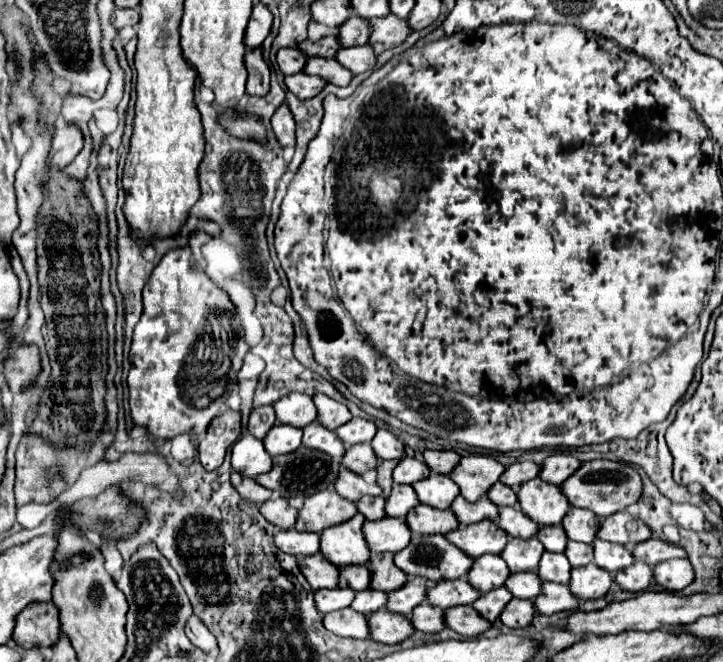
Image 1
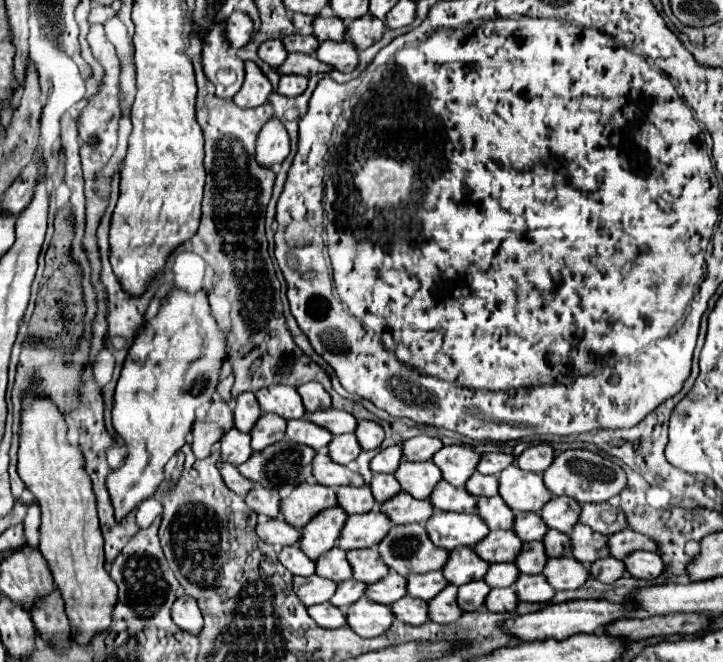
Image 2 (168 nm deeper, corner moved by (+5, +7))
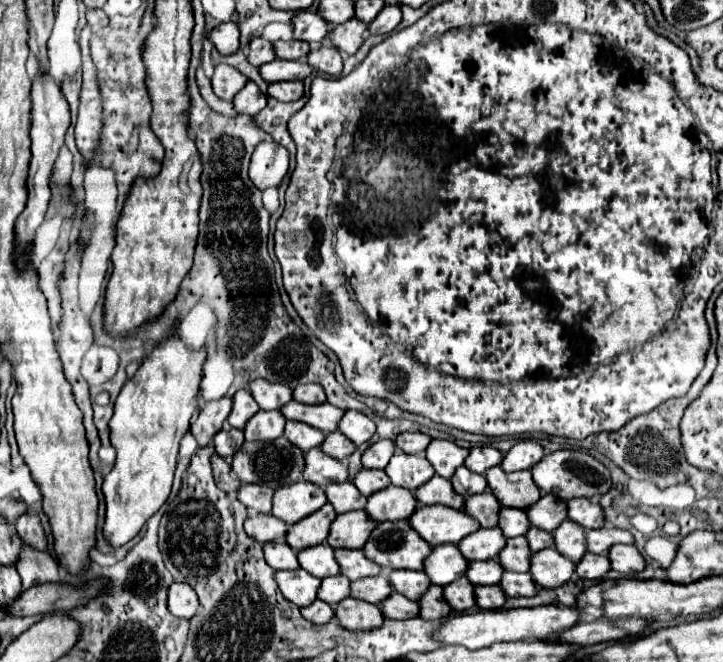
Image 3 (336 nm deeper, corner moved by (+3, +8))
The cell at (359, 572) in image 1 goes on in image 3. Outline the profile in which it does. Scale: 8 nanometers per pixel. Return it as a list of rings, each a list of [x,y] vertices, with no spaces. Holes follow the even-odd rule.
[[[326,542],[318,544],[316,548],[306,548],[304,552],[298,552],[298,562],[306,572],[310,572],[316,578],[328,578],[340,574],[340,566],[334,558],[334,550]]]

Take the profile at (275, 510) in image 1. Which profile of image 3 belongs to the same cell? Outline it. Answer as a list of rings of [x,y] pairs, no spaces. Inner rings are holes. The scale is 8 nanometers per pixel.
[[[242,484],[238,490],[238,500],[246,508],[254,508],[256,512],[272,512],[272,488],[264,488],[260,484]]]

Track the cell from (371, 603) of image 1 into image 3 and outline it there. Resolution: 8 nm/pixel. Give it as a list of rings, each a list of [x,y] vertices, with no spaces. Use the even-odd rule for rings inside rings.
[[[332,576],[322,580],[318,598],[324,600],[326,604],[338,604],[348,596],[350,596],[350,580],[346,576]]]

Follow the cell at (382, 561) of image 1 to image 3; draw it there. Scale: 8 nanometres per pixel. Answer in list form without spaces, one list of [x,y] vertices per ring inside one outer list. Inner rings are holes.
[[[338,548],[336,550],[336,560],[340,564],[340,572],[348,576],[350,580],[358,578],[368,578],[368,576],[378,576],[382,572],[380,566],[376,566],[372,560],[366,558],[362,550],[346,550]]]

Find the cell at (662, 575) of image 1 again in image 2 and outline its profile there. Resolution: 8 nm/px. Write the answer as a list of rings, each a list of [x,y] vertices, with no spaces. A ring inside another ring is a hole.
[[[634,551],[630,553],[630,557],[624,557],[624,561],[626,561],[626,573],[632,575],[634,579],[644,579],[644,581],[658,577],[666,565],[658,553],[650,551]]]

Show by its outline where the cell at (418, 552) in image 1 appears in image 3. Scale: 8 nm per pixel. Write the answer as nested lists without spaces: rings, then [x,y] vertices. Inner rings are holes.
[[[408,520],[380,524],[364,546],[370,560],[394,570],[422,570],[432,548]]]

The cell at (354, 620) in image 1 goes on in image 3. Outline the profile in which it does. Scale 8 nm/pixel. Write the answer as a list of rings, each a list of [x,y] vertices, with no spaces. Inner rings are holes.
[[[314,600],[310,606],[302,608],[300,612],[302,612],[304,618],[308,618],[314,624],[326,624],[326,622],[330,622],[334,618],[332,606],[326,604],[326,602],[322,602],[322,600]]]

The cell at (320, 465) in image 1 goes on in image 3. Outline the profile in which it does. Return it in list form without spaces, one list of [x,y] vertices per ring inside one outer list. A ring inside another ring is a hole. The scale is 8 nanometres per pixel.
[[[284,436],[272,440],[272,442],[244,442],[240,452],[236,452],[232,460],[232,472],[246,484],[260,484],[268,488],[280,488],[294,484],[302,480],[304,472],[304,452],[296,448],[290,440]]]

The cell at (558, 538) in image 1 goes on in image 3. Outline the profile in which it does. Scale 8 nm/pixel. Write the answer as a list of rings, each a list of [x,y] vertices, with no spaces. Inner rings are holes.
[[[502,508],[498,526],[502,528],[506,538],[516,538],[516,536],[524,536],[530,530],[532,524],[530,524],[524,510],[520,510],[520,508]]]

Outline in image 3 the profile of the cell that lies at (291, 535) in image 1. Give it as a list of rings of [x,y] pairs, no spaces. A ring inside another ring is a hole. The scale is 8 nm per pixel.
[[[256,514],[244,522],[244,530],[250,538],[266,544],[278,538],[284,538],[288,532],[288,524],[272,514]]]

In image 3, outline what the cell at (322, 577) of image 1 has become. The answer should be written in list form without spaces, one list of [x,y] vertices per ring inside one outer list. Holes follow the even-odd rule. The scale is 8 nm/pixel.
[[[276,540],[276,542],[264,544],[264,556],[274,570],[298,570],[300,568],[298,556],[288,546],[286,540]]]

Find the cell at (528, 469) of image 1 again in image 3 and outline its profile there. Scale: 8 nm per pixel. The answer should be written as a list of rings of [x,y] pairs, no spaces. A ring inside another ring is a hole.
[[[482,446],[482,448],[470,450],[470,456],[464,462],[464,466],[468,466],[476,474],[486,474],[490,468],[500,466],[502,460],[504,460],[504,454],[500,450],[490,448],[490,446]]]

